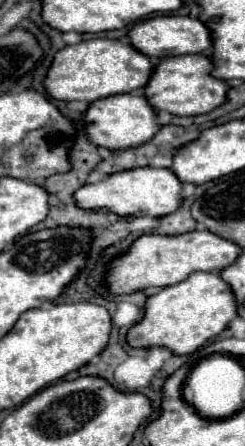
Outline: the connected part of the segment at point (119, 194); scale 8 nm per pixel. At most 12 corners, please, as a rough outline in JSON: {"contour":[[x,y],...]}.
{"contour":[[132,168],[74,192],[78,208],[160,218],[180,204],[166,168]]}

